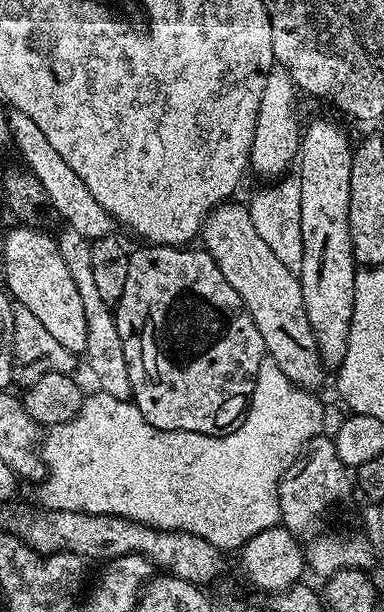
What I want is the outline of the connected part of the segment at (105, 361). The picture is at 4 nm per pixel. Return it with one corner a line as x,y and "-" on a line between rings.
63,228
57,234
61,260
69,267
73,276
73,284
77,284
77,292
81,296
81,304
85,307
85,324
89,324
85,348
87,349
85,361
95,377
95,382
100,391
109,396
117,396
117,400
128,400
131,398
131,385
129,384
129,366
125,364
125,348
121,344
121,336
117,332
114,309
101,300
93,277
93,263
91,259
92,239
81,236
81,232
70,228

